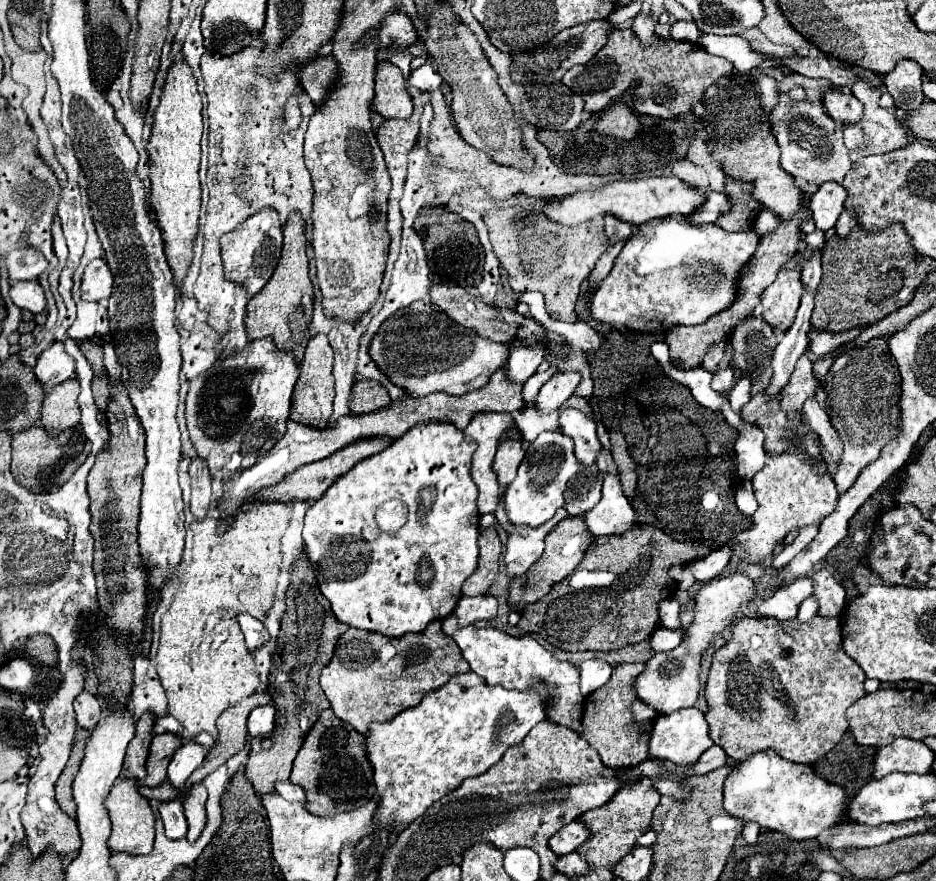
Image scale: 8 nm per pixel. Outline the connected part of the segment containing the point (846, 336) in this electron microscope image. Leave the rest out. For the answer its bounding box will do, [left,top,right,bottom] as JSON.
[809,324,867,360]

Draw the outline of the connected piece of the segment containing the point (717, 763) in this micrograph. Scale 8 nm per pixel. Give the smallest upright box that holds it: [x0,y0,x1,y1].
[683,746,729,774]

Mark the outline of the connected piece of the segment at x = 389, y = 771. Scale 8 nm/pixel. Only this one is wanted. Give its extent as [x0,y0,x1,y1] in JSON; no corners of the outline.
[367,672,553,850]

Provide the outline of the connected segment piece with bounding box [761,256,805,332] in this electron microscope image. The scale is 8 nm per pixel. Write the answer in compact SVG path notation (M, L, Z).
M799 256L791 258L791 266L795 268L783 268L777 274L777 280L761 294L761 304L763 304L763 318L775 328L775 330L789 330L805 284L801 282L801 270L799 270Z

